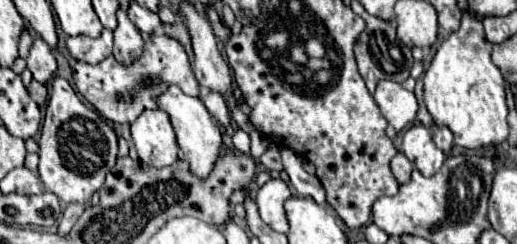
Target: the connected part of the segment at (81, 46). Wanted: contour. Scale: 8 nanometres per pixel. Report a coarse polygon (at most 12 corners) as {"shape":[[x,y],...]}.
{"shape":[[113,32],[67,38],[75,60],[99,64],[111,56]]}

